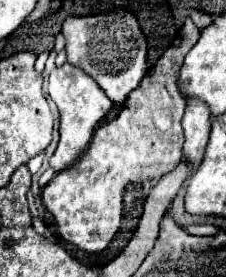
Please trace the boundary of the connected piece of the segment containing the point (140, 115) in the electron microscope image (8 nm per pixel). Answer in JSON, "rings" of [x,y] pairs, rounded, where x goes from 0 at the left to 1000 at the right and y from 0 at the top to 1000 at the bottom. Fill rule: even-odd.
{"rings":[[[832,65],[814,79],[779,152],[743,173],[743,188],[726,188],[708,202],[690,238],[655,253],[628,303],[575,339],[575,361],[558,361],[549,397],[513,419],[513,433],[442,448],[416,477],[416,505],[398,513],[398,527],[363,556],[363,570],[345,570],[345,585],[327,599],[310,599],[301,614],[257,621],[239,635],[239,650],[186,686],[195,744],[239,773],[257,845],[292,874],[310,874],[310,881],[327,881],[327,888],[345,888],[354,903],[381,903],[381,910],[460,903],[531,823],[544,787],[531,758],[544,758],[544,697],[558,671],[566,664],[637,664],[646,650],[717,643],[726,628],[761,621],[788,599],[788,585],[805,578],[814,477],[805,477],[796,433],[805,433],[805,412],[814,412],[814,390],[823,390],[823,361],[814,361],[805,332],[788,325],[788,267],[796,267],[814,202],[876,152],[876,137],[885,137],[885,108]]]}

